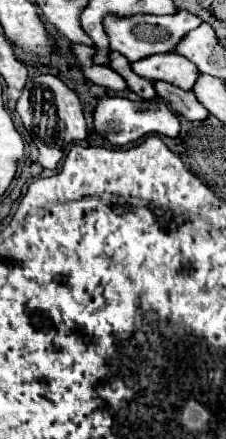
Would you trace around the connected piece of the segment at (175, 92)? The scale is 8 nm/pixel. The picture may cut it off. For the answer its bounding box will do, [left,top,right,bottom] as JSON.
[154,81,208,121]

